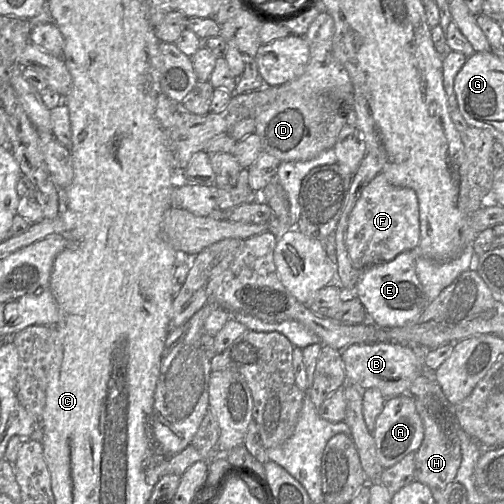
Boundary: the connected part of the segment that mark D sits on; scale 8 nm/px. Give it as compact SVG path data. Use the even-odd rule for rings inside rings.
M322 11L310 24L305 39L310 48L310 59L304 73L292 81L280 86L276 100L262 107L262 111L253 117L255 132L258 135L263 151L274 156L280 162L307 161L315 158L321 152L334 147L342 128L351 123L350 116L332 112L335 102L329 98L333 91L347 91L354 94L353 84L347 70L333 55L334 20L327 11Z

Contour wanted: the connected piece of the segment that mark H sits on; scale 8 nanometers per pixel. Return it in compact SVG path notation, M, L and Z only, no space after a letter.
M434 394L415 396L415 406L421 417L424 436L419 448L414 452L414 479L429 487L435 502L440 501L446 486L455 481L461 464L460 427L454 405L447 399L439 399Z

